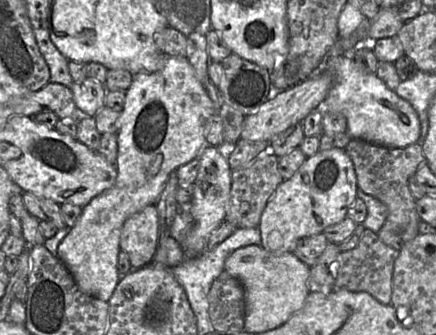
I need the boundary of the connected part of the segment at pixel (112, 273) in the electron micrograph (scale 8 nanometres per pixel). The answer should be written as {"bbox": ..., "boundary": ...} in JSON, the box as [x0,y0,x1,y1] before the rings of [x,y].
{"bbox":[57,56,216,302],"boundary":[[[164,56],[164,65],[162,68],[154,72],[140,72],[134,75],[133,82],[126,91],[126,99],[122,111],[120,111],[120,118],[118,120],[118,130],[117,130],[117,162],[115,168],[117,171],[117,177],[115,184],[99,196],[93,198],[87,205],[82,208],[82,212],[76,223],[72,228],[69,229],[68,234],[61,241],[58,246],[57,258],[66,266],[70,274],[72,275],[77,286],[84,293],[98,298],[102,301],[108,302],[111,298],[118,282],[119,282],[119,273],[117,270],[117,260],[118,253],[120,250],[120,236],[124,222],[135,213],[140,212],[142,209],[149,205],[154,205],[161,196],[166,182],[171,173],[175,172],[176,169],[182,165],[187,164],[196,158],[199,154],[199,150],[205,145],[209,145],[205,141],[205,128],[209,119],[216,114],[214,104],[207,94],[202,83],[196,78],[194,70],[190,65],[186,57],[178,56]]]}

